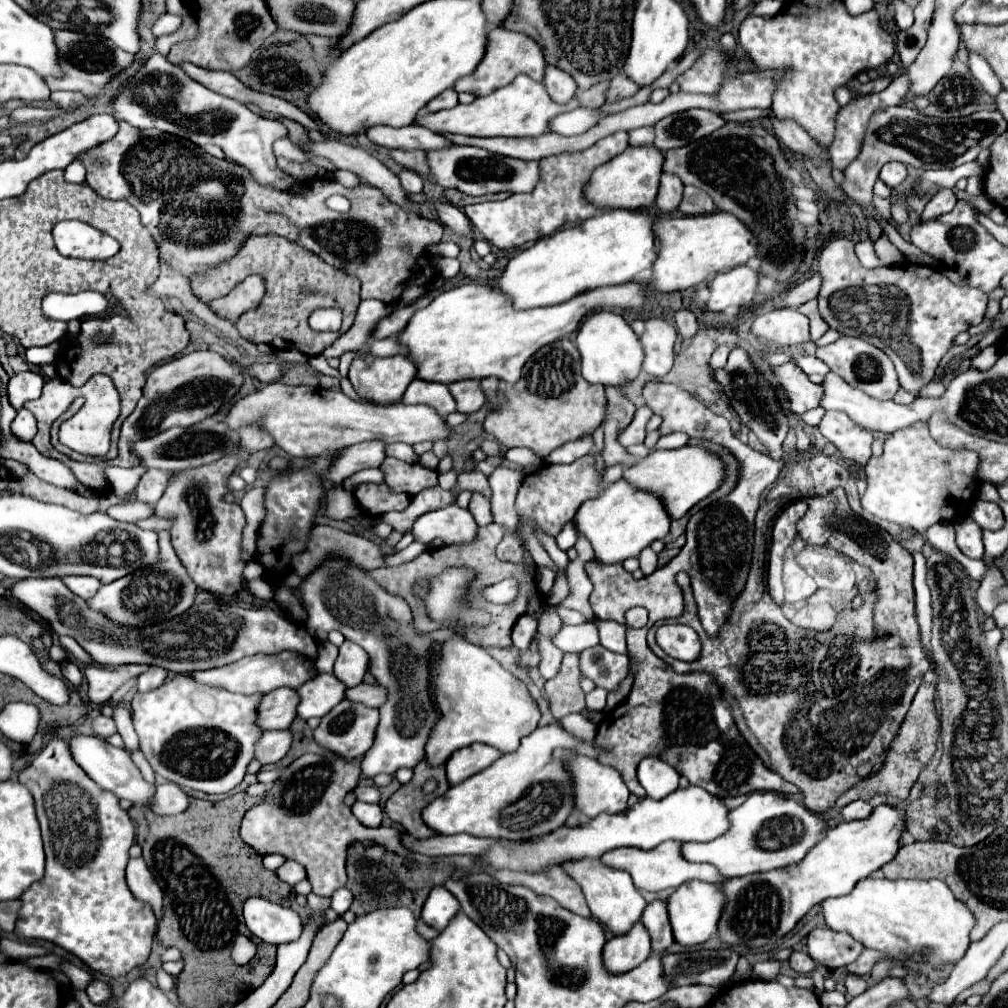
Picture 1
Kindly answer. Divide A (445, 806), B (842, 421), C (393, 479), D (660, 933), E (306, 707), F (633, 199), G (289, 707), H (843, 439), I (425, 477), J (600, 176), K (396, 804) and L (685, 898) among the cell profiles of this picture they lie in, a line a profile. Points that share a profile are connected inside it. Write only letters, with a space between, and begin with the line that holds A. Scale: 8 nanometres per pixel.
A
B H
C I
D
E
F J
G
K
L

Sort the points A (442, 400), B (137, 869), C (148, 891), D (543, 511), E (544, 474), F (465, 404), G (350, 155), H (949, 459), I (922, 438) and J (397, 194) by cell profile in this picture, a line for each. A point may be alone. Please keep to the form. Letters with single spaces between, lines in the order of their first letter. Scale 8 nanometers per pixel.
A
B C
D E
F
G J
H I

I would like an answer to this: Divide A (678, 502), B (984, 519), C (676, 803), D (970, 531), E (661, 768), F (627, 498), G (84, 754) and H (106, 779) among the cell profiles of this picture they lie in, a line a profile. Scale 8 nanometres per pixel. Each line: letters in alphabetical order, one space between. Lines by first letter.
A
B
C
D
E
F
G H

